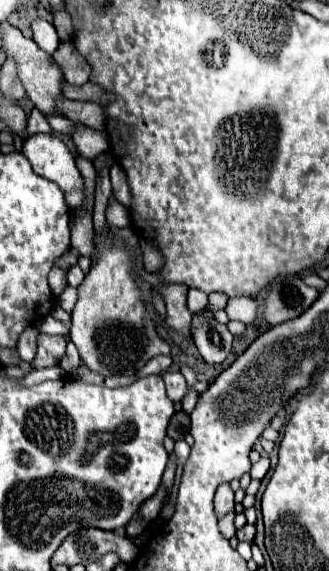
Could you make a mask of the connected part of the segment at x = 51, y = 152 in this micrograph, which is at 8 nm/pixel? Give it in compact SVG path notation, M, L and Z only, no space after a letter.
M34 134L28 136L20 150L28 162L32 164L32 170L40 174L42 178L58 184L58 188L64 192L66 206L70 210L76 210L84 204L84 180L74 164L74 156L68 150L68 146L52 136L52 134Z

